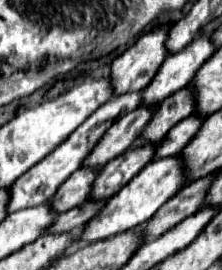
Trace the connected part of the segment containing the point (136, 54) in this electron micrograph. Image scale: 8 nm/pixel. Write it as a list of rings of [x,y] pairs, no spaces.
[[[158,27],[158,29],[142,35],[130,49],[126,49],[126,51],[112,63],[112,67],[110,67],[110,85],[112,85],[114,97],[142,91],[142,89],[152,81],[154,73],[158,71],[158,65],[162,65],[162,61],[166,59],[166,49],[164,49],[166,33],[168,33],[168,27]]]

